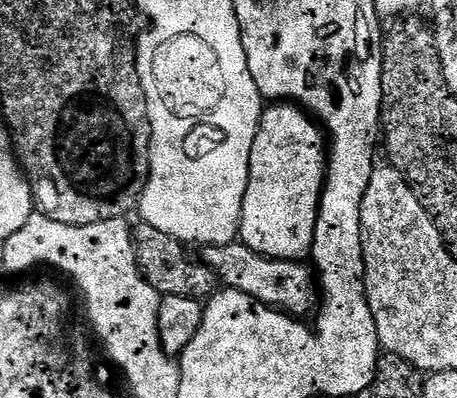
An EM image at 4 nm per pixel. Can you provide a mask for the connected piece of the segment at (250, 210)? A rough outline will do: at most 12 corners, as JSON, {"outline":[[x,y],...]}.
{"outline":[[272,104],[250,152],[239,241],[278,260],[316,242],[326,134]]}

